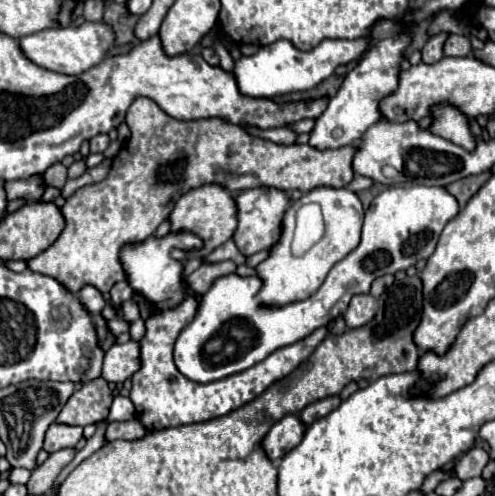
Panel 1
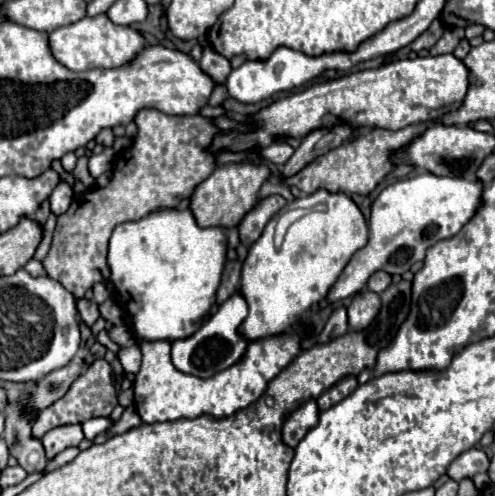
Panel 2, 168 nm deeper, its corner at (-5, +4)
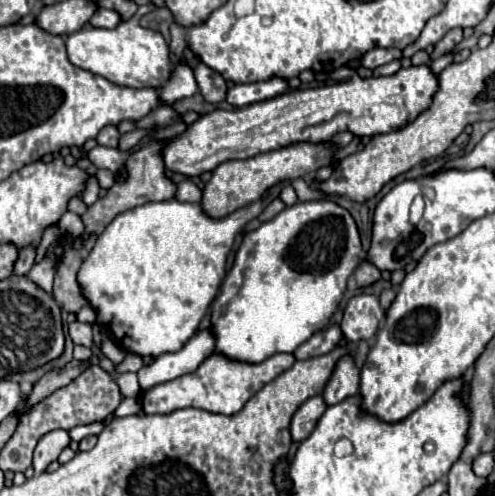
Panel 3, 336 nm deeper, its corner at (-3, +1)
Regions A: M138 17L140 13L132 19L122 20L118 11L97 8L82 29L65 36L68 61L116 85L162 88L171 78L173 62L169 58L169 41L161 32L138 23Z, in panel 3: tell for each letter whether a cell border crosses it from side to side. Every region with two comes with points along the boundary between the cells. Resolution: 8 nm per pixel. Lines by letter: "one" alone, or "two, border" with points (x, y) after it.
A: two, border (123, 20), (113, 28), (94, 26), (89, 22)

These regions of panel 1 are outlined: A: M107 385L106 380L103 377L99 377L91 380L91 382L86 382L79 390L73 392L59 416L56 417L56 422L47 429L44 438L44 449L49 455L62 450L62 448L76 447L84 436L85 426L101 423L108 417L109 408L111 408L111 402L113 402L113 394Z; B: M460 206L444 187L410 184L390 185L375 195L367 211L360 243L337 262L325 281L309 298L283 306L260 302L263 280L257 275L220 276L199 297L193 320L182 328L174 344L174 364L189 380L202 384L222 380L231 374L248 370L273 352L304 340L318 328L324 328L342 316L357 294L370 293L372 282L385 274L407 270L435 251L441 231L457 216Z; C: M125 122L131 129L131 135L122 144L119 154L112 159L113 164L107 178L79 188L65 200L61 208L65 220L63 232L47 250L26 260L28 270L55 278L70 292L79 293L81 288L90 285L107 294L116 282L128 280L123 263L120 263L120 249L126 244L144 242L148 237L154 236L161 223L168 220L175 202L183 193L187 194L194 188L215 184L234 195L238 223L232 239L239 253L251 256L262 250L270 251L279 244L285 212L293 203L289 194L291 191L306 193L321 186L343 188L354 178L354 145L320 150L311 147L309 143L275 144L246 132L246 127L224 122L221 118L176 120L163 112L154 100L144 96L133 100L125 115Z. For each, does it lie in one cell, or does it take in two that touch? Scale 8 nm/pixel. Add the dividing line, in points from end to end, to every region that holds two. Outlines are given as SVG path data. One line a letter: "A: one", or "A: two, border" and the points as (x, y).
A: two, border (56, 421), (81, 425), (83, 427)
B: one
C: two, border (288, 193), (284, 189), (277, 187), (258, 186), (241, 189), (233, 194)

